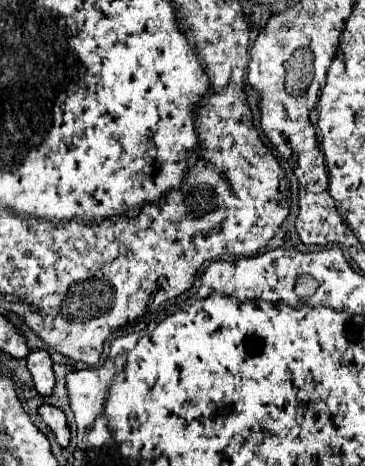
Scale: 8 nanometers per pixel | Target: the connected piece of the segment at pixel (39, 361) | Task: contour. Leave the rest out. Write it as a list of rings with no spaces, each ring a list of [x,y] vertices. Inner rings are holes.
[[[33,351],[27,355],[27,369],[33,375],[33,383],[39,395],[51,395],[55,387],[55,375],[51,357],[47,351]]]

